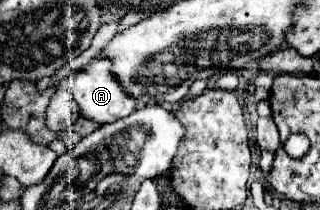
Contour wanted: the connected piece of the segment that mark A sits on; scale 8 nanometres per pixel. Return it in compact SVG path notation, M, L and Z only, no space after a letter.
M95 57L87 67L79 69L73 75L73 97L81 109L81 115L101 125L127 117L137 107L137 99L125 91L121 81L111 73L111 67L113 67L113 61L109 57Z

